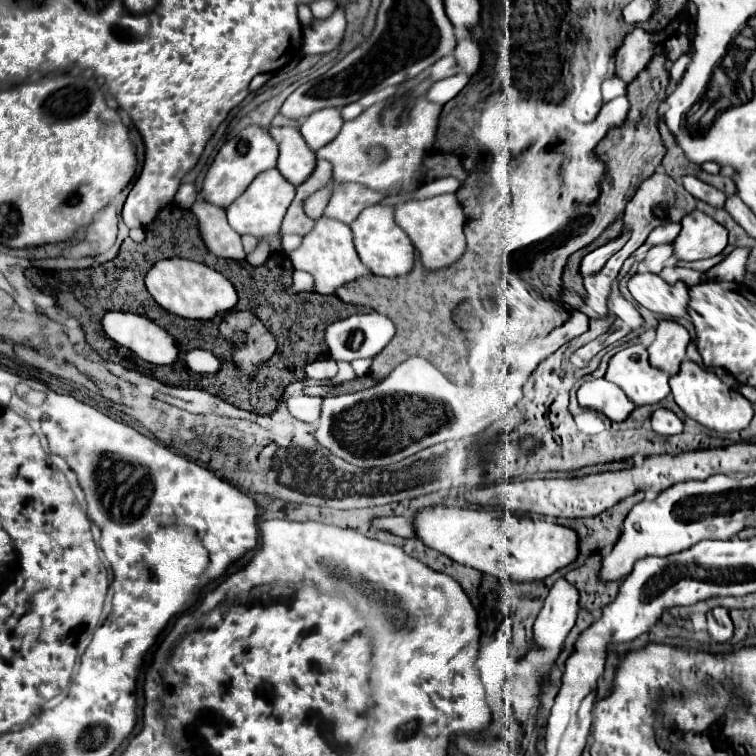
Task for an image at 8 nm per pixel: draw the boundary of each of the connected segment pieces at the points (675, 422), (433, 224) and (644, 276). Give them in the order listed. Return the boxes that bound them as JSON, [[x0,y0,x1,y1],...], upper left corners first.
[[652,409,682,435],[396,195,466,269],[628,273,688,319]]

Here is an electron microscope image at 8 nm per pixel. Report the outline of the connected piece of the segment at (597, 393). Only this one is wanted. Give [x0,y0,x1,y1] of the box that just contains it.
[578,379,634,421]

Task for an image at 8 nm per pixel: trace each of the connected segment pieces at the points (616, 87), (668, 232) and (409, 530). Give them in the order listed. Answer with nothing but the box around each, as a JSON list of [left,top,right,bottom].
[[601,76,627,105],[646,223,680,245],[374,517,416,537]]

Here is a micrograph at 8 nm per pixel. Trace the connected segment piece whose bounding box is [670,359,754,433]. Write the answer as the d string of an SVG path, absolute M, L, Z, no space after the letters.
M686 359L682 363L680 373L670 377L670 387L672 387L674 401L686 413L686 417L698 421L706 429L720 431L720 433L742 431L750 425L750 421L754 417L754 409L752 409L752 403L748 399L744 399L736 389L726 387L712 371L698 367L690 359Z

